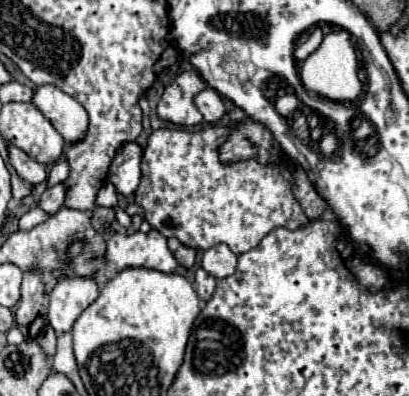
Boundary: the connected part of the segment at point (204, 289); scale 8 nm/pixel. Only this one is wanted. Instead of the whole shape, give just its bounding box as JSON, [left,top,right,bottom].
[195,269,215,301]

